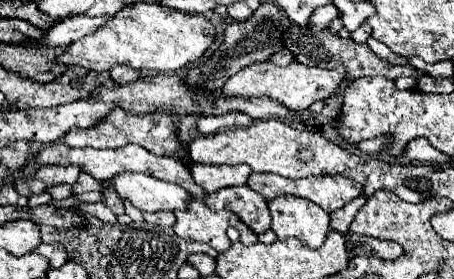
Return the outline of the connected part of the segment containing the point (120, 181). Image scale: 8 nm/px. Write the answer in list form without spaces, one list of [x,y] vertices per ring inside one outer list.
[[[120,173],[112,177],[112,183],[120,199],[130,201],[140,211],[186,209],[186,201],[190,199],[180,185],[142,173]]]

